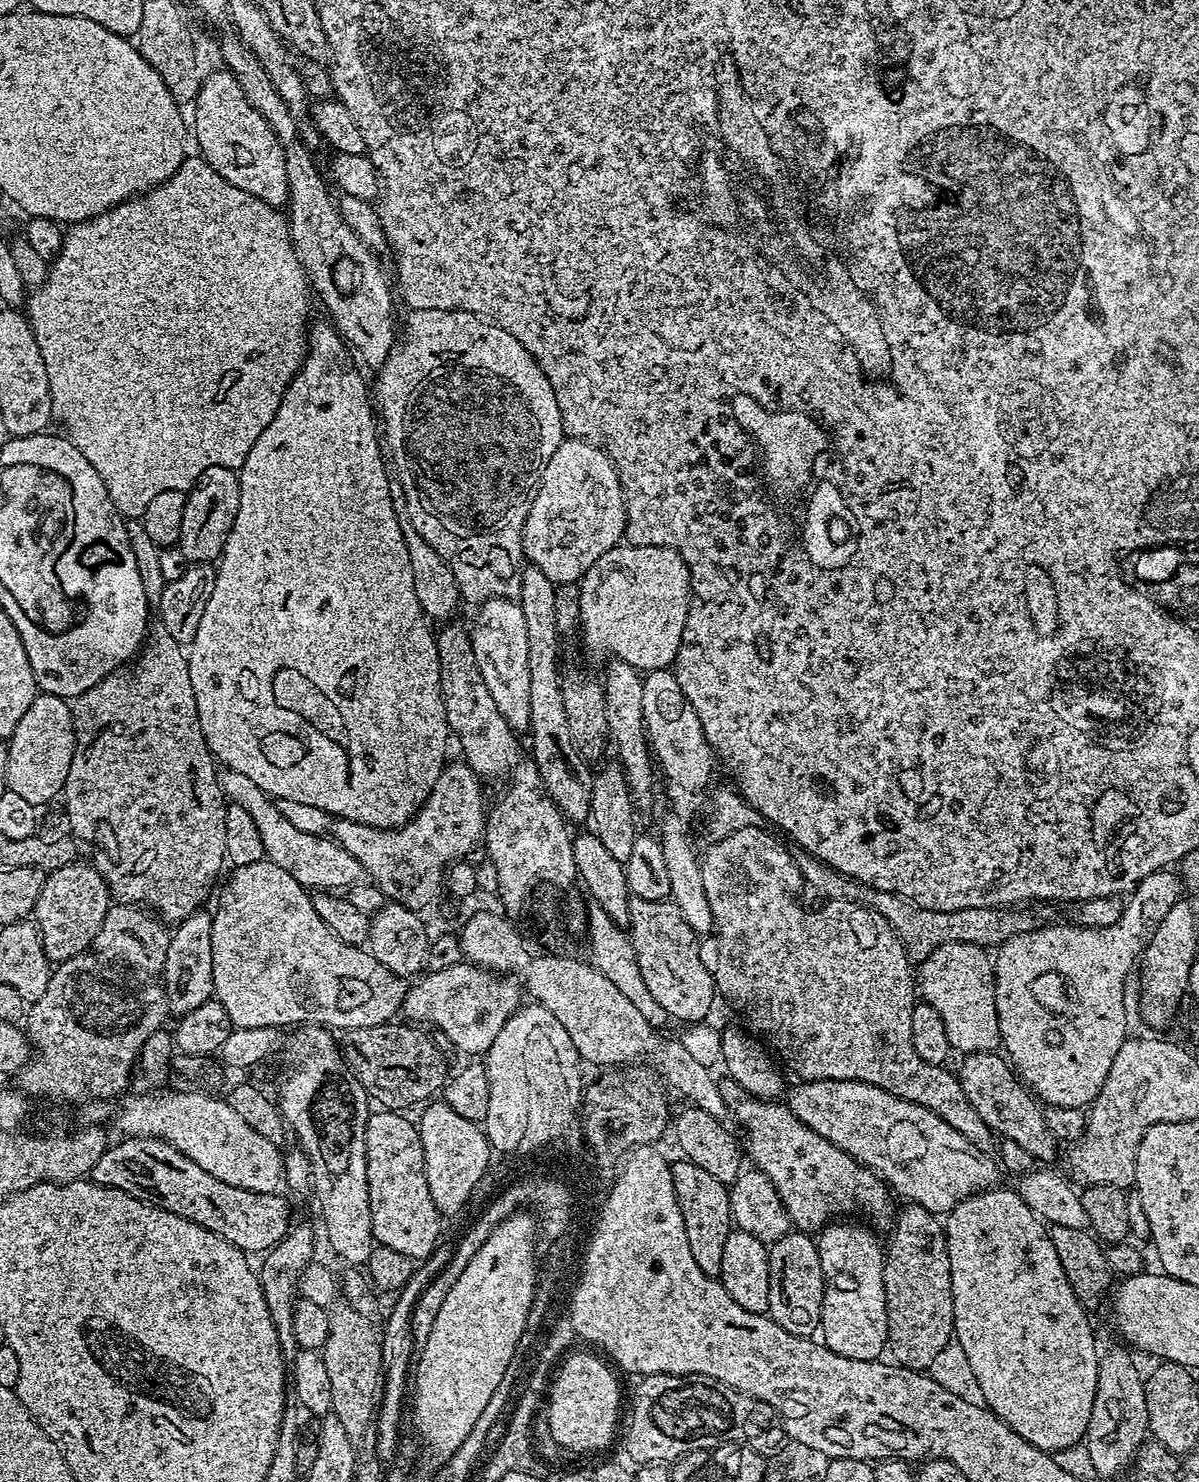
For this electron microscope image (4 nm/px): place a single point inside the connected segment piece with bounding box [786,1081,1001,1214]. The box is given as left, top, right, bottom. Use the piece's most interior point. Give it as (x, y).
(928, 1163)

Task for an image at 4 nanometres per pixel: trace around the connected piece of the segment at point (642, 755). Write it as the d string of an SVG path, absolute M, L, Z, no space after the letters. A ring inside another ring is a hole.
M615 658L607 661L608 669L602 677L606 704L606 720L609 722L608 739L611 747L616 747L619 767L624 770L624 781L637 802L648 800L656 788L657 769L654 767L654 755L649 747L647 730L644 728L642 690L644 676L635 668ZM652 766L654 769L652 769Z

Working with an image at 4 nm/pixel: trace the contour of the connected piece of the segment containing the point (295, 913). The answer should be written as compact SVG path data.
M267 859L259 860L247 866L235 868L231 871L232 880L222 890L218 904L213 909L211 922L211 950L213 951L214 965L214 992L226 1014L230 1015L233 1027L236 1028L284 1028L284 1026L315 1026L326 1027L336 1032L345 1032L350 1029L361 1029L365 1026L374 1026L389 1023L395 1019L403 1007L404 995L407 992L407 983L396 976L386 966L382 966L372 954L364 948L342 942L334 935L313 909L312 896L307 889L300 885L292 875L284 871Z

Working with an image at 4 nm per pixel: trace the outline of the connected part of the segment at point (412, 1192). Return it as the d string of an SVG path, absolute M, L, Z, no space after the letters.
M373 1111L366 1130L366 1162L373 1241L423 1262L441 1241L442 1214L430 1198L419 1127L399 1111Z

